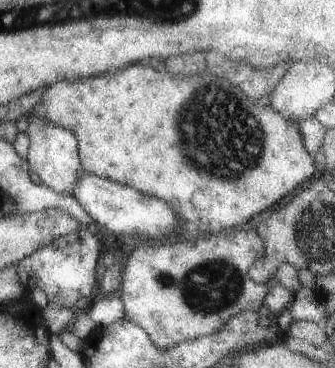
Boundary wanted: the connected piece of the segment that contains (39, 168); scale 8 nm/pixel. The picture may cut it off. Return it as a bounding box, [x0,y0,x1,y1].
[24,113,82,195]

